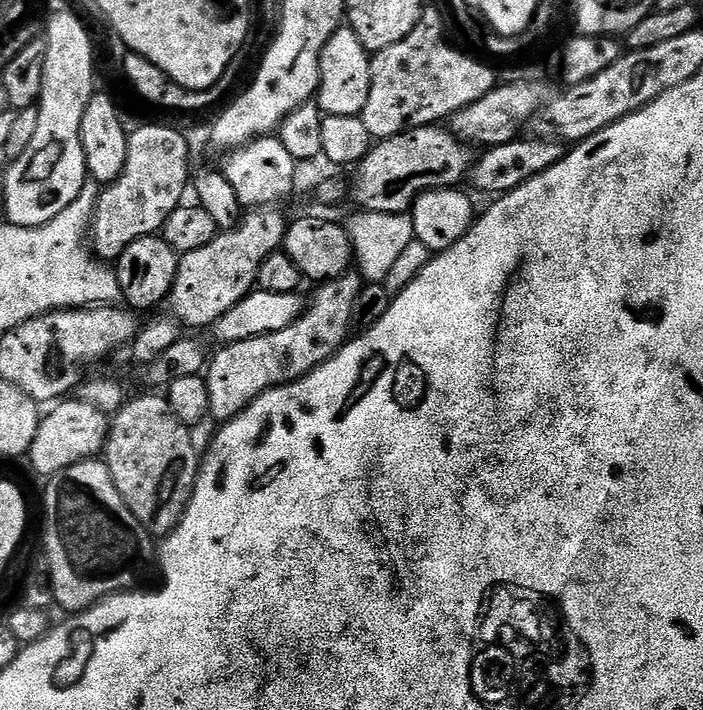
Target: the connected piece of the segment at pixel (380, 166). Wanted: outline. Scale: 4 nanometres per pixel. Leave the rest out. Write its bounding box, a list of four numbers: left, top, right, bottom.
[350,126,474,213]

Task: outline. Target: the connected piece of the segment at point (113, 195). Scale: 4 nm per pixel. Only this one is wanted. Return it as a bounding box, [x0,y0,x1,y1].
[90,124,190,262]

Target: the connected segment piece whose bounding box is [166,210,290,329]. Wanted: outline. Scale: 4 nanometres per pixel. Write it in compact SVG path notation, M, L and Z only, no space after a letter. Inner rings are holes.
M280 210L249 211L235 228L221 231L202 250L190 250L179 257L166 308L185 329L207 329L230 306L242 302L242 298L254 291L259 268L268 256L281 251L284 235L288 233L289 217L276 211Z

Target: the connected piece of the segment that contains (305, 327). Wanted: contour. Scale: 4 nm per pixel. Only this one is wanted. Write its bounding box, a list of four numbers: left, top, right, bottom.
[206,270,361,422]

